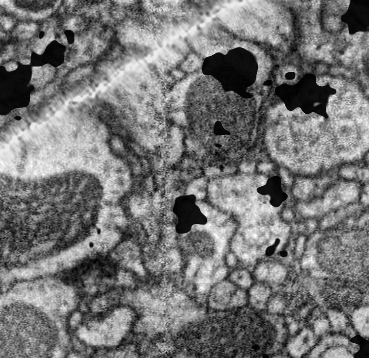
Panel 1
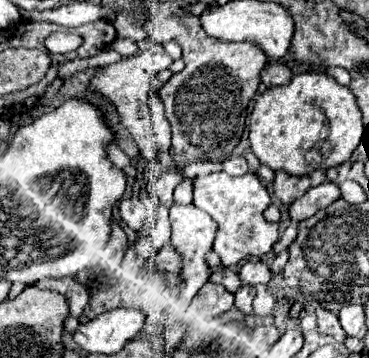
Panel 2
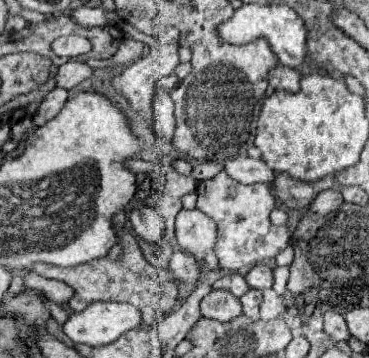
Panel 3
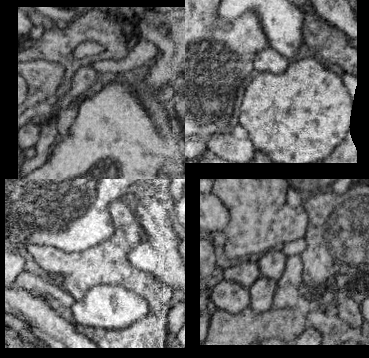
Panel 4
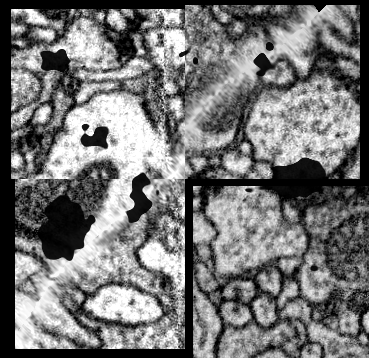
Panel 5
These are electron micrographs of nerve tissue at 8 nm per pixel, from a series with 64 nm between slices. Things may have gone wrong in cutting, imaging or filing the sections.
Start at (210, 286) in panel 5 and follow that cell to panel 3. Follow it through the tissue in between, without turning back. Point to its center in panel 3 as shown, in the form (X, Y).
(176, 263)

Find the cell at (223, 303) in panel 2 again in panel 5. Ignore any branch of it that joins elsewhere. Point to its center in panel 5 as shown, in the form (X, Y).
(236, 314)

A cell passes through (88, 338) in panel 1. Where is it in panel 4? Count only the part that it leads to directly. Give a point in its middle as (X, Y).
(106, 307)

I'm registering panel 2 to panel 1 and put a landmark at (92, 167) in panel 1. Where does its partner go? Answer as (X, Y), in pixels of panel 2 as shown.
(79, 168)

